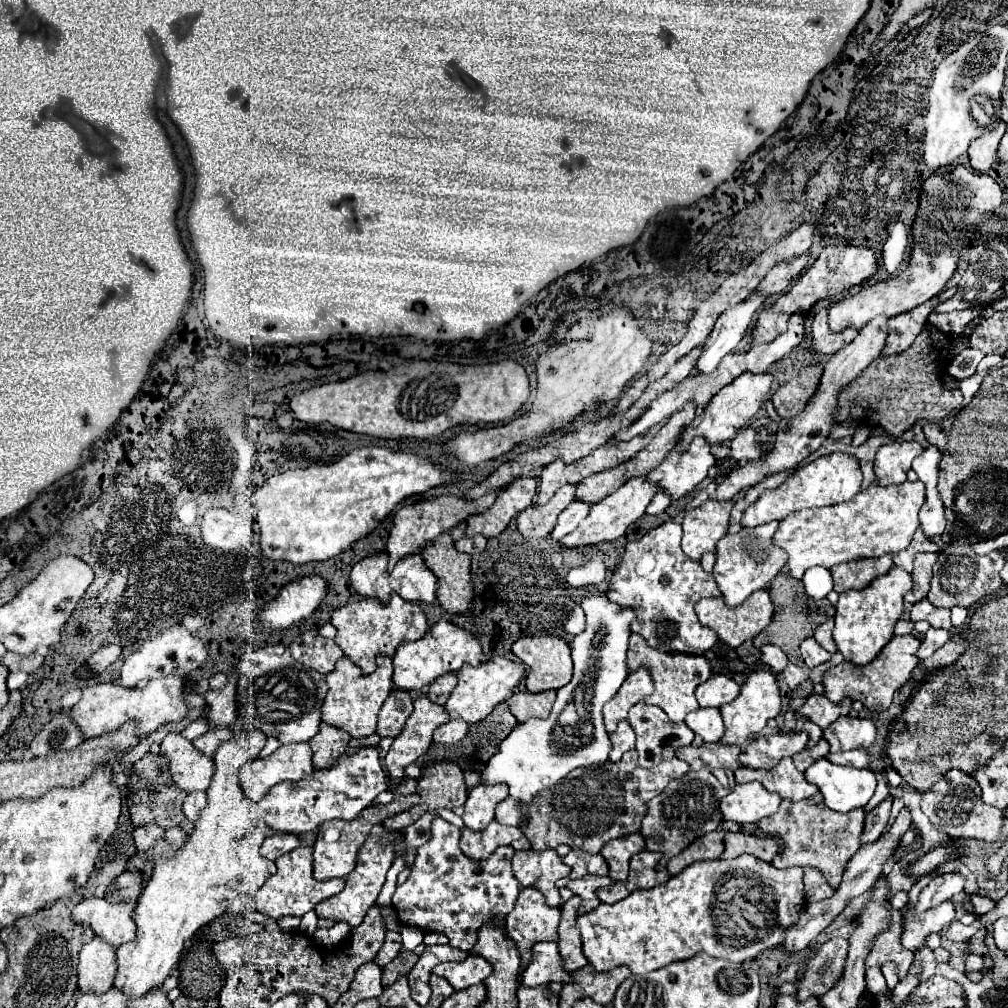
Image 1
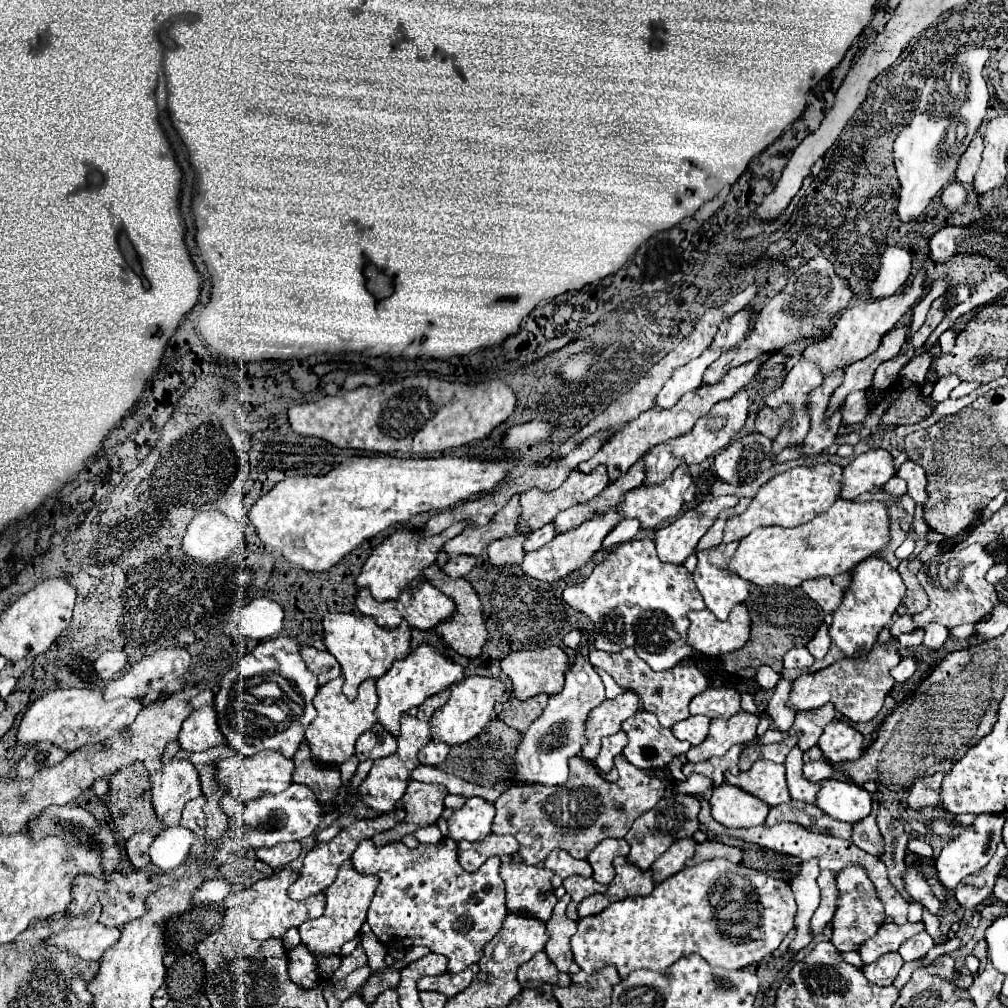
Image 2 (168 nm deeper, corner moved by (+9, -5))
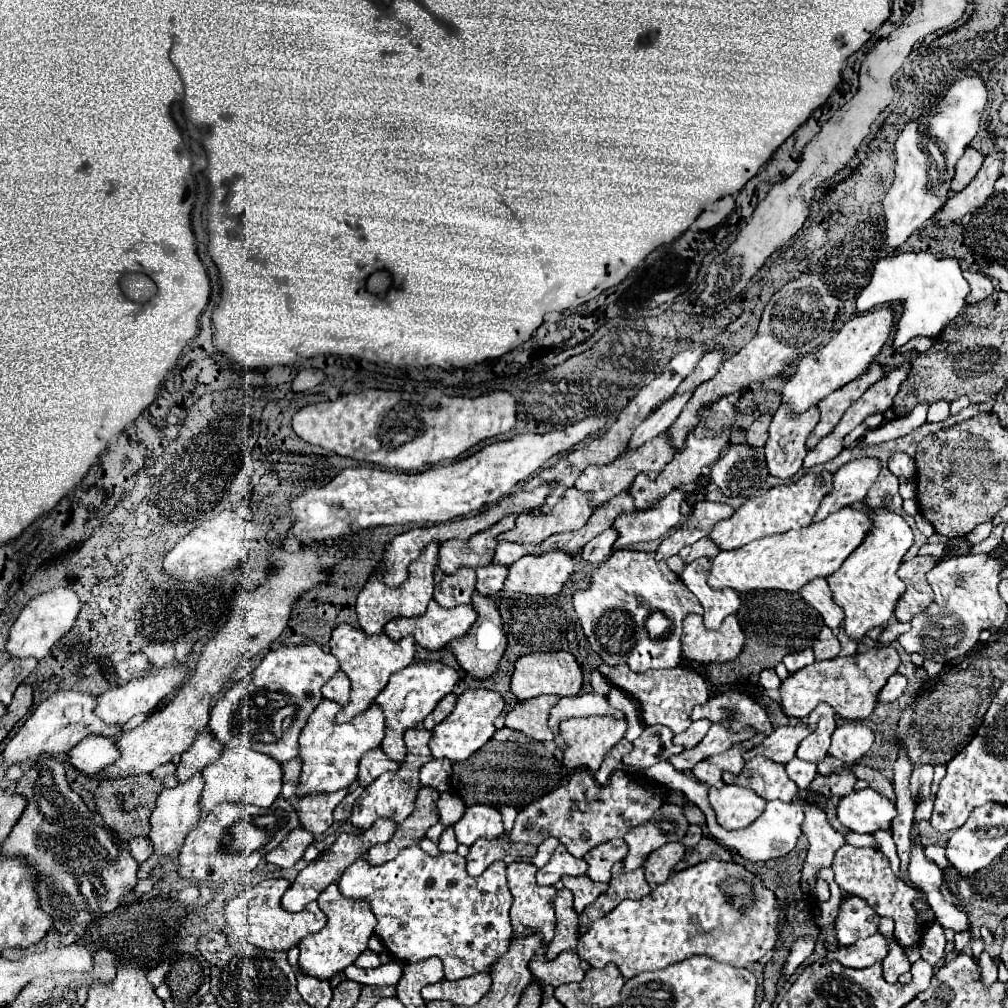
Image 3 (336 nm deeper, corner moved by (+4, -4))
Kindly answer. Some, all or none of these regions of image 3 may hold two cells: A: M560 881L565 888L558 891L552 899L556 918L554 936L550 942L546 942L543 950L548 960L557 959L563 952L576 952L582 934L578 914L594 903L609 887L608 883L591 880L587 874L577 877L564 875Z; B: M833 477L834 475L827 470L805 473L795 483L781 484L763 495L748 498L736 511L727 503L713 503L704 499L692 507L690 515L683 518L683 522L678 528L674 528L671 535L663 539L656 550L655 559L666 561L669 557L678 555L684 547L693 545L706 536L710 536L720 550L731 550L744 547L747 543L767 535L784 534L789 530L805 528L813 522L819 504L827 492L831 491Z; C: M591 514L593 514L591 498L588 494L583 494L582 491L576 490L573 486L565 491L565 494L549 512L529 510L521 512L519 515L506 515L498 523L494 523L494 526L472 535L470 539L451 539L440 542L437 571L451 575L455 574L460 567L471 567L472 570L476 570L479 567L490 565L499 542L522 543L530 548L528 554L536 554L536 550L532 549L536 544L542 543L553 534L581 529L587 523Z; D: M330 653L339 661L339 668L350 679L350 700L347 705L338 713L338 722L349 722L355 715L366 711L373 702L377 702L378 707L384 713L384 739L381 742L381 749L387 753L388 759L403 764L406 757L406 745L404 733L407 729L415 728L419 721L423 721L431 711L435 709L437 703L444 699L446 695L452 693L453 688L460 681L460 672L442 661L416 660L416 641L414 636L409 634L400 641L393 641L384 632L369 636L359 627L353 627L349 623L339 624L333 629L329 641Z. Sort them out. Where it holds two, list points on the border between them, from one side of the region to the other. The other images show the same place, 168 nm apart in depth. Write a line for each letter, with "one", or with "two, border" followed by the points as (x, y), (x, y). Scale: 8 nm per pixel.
A: two, border (565, 888), (573, 897), (573, 910), (577, 914)
B: two, border (734, 511), (728, 517), (720, 520), (711, 529), (710, 535)
C: two, border (517, 515), (514, 526), (505, 530), (497, 538), (500, 541)
D: two, border (415, 660), (398, 671), (393, 672), (376, 695), (374, 701)

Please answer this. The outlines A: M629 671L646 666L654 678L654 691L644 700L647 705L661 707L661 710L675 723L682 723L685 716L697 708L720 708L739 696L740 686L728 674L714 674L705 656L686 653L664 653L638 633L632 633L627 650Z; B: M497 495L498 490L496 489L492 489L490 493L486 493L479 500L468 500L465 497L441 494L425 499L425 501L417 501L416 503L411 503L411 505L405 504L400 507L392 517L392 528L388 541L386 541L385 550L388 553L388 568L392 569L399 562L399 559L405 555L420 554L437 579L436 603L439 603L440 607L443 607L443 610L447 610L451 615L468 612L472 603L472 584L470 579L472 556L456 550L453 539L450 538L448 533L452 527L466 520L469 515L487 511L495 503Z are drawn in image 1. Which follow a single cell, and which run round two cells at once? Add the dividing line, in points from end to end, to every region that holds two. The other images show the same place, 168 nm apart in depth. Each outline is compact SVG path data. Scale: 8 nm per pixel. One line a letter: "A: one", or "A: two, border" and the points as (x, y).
A: two, border (713, 673), (693, 691), (699, 707)
B: two, border (448, 532), (444, 531), (434, 540), (427, 543), (420, 550), (420, 554)

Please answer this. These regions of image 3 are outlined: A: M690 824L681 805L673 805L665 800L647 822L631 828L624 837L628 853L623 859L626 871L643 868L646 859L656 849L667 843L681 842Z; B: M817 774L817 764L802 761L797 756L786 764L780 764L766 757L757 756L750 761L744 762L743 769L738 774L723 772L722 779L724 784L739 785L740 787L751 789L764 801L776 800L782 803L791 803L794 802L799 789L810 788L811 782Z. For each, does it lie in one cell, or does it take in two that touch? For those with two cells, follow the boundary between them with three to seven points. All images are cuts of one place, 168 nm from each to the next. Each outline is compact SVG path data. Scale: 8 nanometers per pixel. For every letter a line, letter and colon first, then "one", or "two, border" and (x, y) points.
A: one
B: two, border (785, 764), (786, 774), (799, 788)

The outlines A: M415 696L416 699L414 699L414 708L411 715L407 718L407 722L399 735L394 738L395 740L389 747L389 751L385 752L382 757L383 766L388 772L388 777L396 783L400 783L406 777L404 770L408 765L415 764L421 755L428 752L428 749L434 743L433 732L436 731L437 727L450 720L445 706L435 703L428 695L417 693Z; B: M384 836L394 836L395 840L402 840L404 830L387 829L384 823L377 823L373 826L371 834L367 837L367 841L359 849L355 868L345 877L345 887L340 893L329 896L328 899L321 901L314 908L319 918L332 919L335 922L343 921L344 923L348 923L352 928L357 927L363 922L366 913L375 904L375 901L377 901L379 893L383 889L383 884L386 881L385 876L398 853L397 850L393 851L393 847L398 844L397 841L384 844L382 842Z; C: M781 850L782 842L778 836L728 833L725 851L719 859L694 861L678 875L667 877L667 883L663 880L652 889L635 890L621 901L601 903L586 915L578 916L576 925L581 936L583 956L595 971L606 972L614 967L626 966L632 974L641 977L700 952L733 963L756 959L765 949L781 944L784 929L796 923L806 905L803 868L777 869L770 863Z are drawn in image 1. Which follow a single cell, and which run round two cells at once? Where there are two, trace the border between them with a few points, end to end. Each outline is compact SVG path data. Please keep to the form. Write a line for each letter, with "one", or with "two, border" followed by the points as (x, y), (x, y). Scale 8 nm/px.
A: one
B: one
C: two, border (720, 858), (730, 859), (734, 856), (749, 853), (769, 862)

